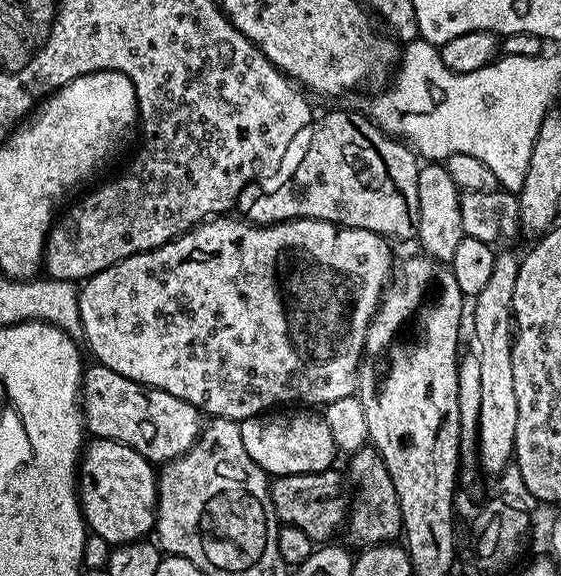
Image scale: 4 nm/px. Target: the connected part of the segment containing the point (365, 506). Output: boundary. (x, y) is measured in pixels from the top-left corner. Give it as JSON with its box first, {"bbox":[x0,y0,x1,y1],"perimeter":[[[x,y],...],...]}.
{"bbox":[344,445,402,549],"perimeter":[[[367,445],[365,447],[362,447],[359,449],[359,451],[353,452],[349,456],[350,459],[350,477],[348,473],[348,479],[349,482],[351,483],[358,483],[358,492],[355,493],[354,497],[352,495],[352,498],[349,500],[348,503],[348,514],[345,518],[344,522],[344,532],[346,531],[346,535],[348,538],[351,539],[352,542],[355,543],[355,548],[361,549],[363,547],[370,547],[373,545],[373,543],[388,543],[394,540],[397,540],[399,536],[402,535],[402,514],[400,513],[400,505],[398,504],[398,494],[396,493],[396,489],[392,485],[392,477],[388,473],[388,469],[384,465],[384,461],[382,460],[381,457],[379,457],[377,451],[374,450],[373,446]]]}

